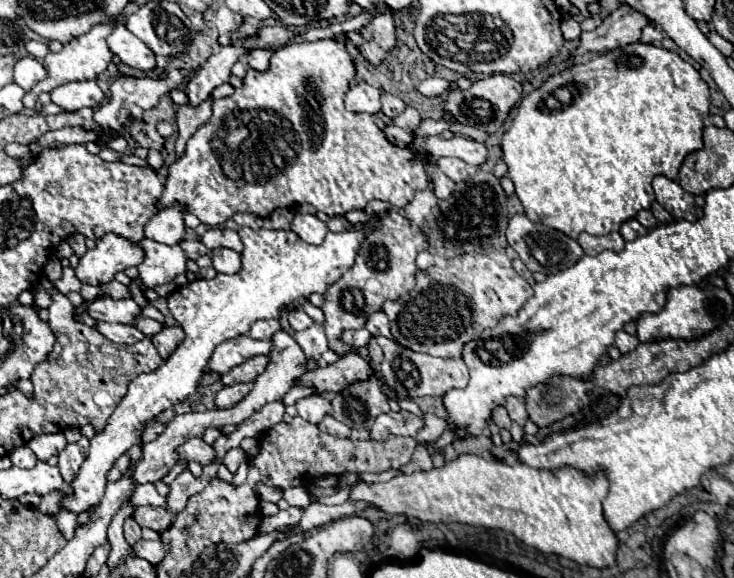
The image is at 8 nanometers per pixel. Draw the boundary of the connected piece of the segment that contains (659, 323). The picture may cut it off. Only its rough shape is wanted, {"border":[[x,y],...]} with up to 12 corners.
{"border":[[676,287],[636,321],[640,343],[692,341],[716,327],[706,291]]}

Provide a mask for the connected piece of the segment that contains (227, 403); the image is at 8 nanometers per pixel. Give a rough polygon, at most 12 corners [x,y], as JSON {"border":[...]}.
{"border":[[252,383],[224,387],[216,395],[216,407],[228,409],[242,401]]}

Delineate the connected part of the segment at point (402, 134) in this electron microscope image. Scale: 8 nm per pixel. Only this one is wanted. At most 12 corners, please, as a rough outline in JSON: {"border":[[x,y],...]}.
{"border":[[396,125],[386,127],[388,141],[408,147],[412,135]]}

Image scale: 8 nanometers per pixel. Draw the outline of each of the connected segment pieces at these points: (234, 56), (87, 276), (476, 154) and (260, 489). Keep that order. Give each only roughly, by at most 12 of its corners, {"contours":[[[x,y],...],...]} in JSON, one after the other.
{"contours":[[[240,47],[216,49],[186,87],[188,105],[200,105],[228,83]],[[106,235],[80,257],[76,277],[104,285],[140,265],[144,251]],[[416,137],[410,149],[434,157],[458,157],[474,167],[488,149],[468,137]],[[256,483],[256,495],[264,501],[278,503],[282,491]]]}

